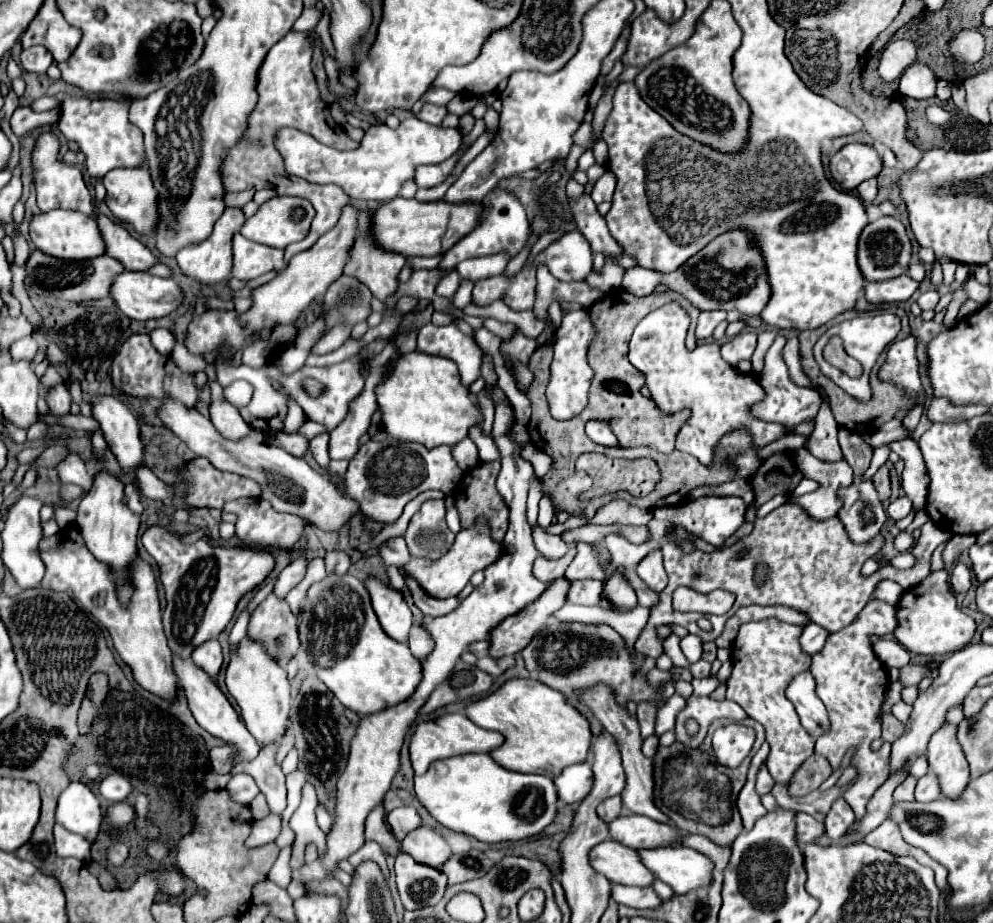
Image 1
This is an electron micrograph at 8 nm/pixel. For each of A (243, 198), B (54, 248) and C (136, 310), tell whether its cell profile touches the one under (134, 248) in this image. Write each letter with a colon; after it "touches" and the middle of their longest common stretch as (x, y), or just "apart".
A: apart
B: touches (100, 236)
C: touches (134, 270)

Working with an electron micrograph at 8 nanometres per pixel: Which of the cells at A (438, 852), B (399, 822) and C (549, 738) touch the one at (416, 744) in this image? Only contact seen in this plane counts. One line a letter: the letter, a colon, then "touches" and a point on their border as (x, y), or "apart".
A: apart
B: apart
C: touches (486, 729)

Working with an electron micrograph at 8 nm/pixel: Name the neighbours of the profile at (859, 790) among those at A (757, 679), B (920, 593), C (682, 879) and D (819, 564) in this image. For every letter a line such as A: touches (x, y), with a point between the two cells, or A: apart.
A: touches (811, 662)
B: touches (897, 619)
C: apart
D: touches (854, 620)

